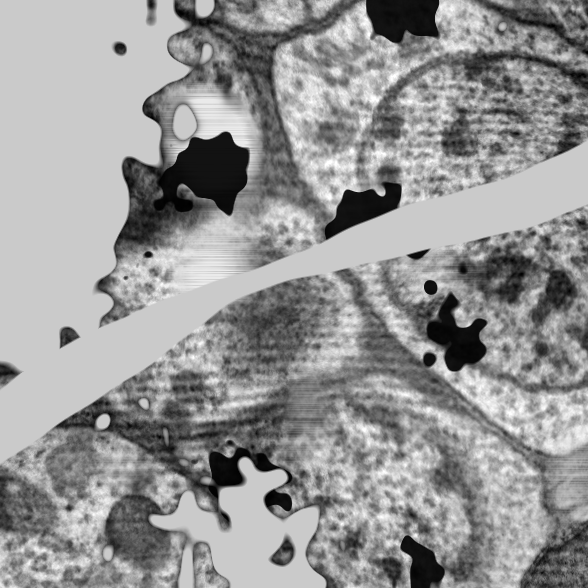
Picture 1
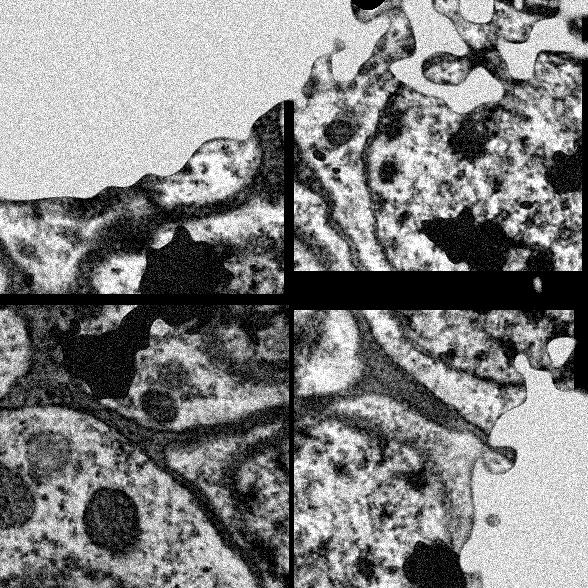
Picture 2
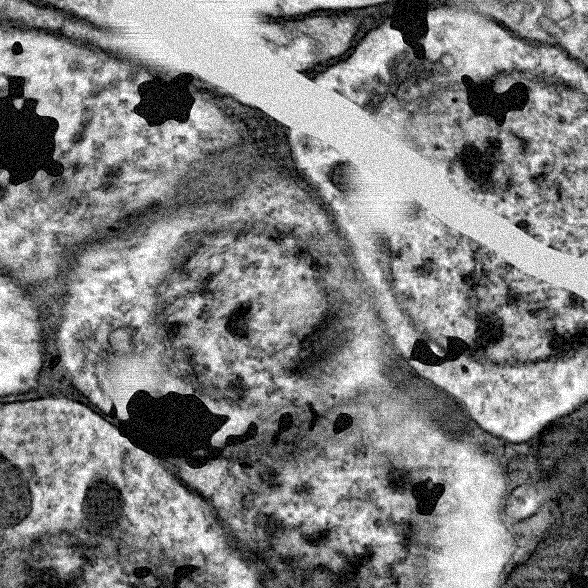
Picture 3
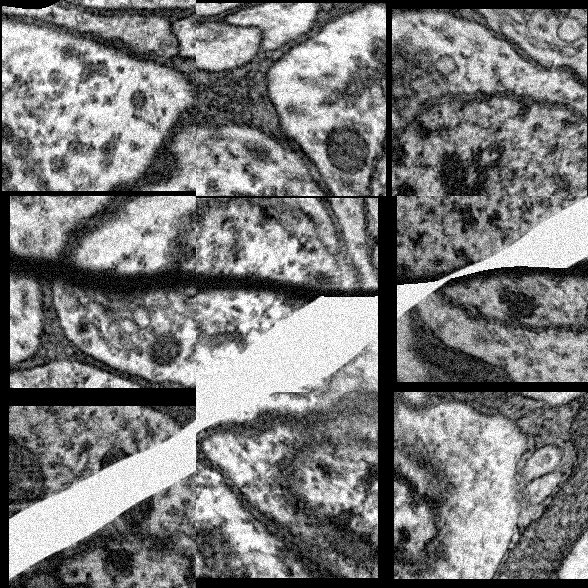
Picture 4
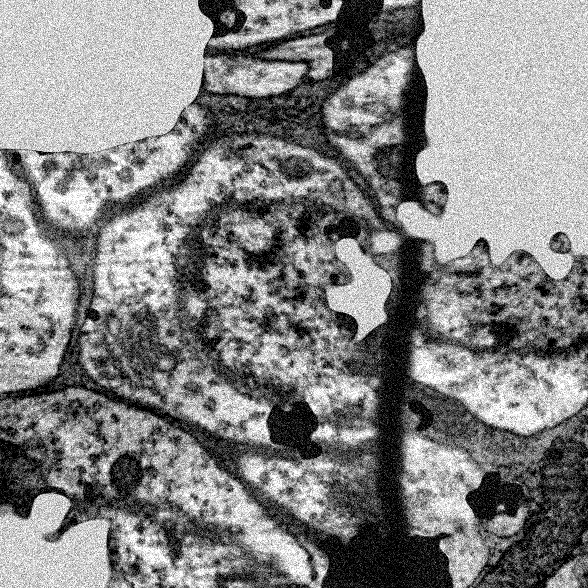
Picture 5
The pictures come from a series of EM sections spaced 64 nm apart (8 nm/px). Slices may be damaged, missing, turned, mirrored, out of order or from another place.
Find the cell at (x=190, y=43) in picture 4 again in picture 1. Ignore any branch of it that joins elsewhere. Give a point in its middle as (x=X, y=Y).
(x=277, y=7)

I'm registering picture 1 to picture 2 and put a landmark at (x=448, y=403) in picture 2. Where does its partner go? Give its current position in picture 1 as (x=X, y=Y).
(x=470, y=400)

